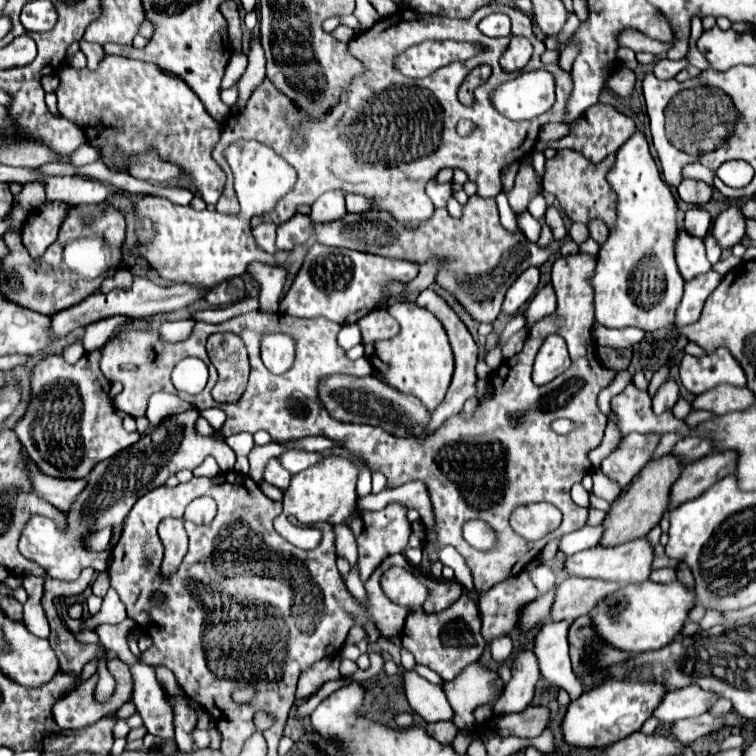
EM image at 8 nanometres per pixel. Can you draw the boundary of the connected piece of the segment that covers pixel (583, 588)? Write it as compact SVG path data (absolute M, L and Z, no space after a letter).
M567 578L555 590L555 600L551 606L549 620L575 620L577 616L585 616L597 606L605 594L617 590L619 584L615 582L601 582L591 578Z

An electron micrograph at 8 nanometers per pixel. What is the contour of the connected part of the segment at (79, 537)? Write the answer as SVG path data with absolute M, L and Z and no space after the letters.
M185 412L179 416L173 416L165 420L161 426L153 428L151 434L145 434L137 444L121 450L119 454L99 462L87 476L87 486L83 492L73 500L71 508L63 514L65 516L65 528L59 528L51 518L33 514L25 530L19 538L19 552L37 562L45 568L45 572L59 580L73 580L81 574L83 568L91 566L97 572L107 570L111 561L110 555L101 552L91 552L83 548L85 538L89 538L93 532L103 528L113 528L115 524L123 522L129 510L133 508L133 502L147 494L149 490L155 490L165 484L165 480L179 470L193 470L197 468L209 454L215 456L217 464L223 472L233 470L235 466L235 452L225 442L213 442L211 438L195 434L195 420L199 418L197 412Z

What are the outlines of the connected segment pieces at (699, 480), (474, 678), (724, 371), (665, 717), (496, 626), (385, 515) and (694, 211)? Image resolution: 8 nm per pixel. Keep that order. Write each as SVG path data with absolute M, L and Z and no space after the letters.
M713 452L697 462L685 466L681 476L675 480L669 494L669 510L681 506L687 500L701 496L721 478L735 472L737 454L735 452Z
M473 662L453 680L443 680L441 688L455 710L455 726L459 730L469 730L475 726L473 710L481 704L497 700L505 690L505 684L497 672L481 662Z
M717 348L707 356L689 356L685 354L679 366L683 386L699 396L719 384L745 386L745 374L737 360L725 348Z
M691 684L687 688L669 690L661 698L653 716L657 720L661 720L663 724L673 724L675 720L693 718L693 716L699 716L699 714L707 712L715 704L715 700L717 700L715 694L709 694L709 692L701 690L699 686Z
M525 572L499 582L479 598L483 618L483 638L491 644L493 638L515 628L521 610L537 598L537 588Z
M391 504L381 512L371 512L371 510L361 510L359 506L355 508L353 514L349 514L349 518L345 520L345 524L351 528L351 532L355 534L357 540L357 550L359 550L359 570L361 570L361 580L365 582L373 570L391 554L403 554L409 542L409 534L411 534L411 526L409 522L405 522L405 514L407 510L399 504Z
M689 208L685 216L685 230L697 238L705 238L711 228L711 216L703 208Z

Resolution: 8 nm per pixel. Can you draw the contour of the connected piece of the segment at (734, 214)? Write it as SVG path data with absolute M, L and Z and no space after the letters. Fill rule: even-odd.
M729 206L717 216L713 224L713 236L719 240L721 248L731 248L745 238L745 220L747 218L743 216L741 206Z

